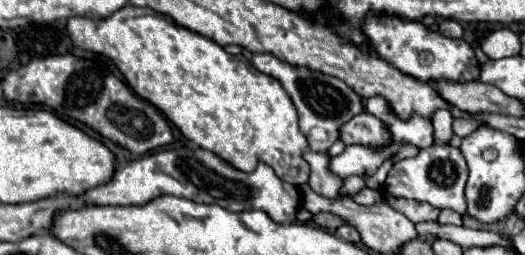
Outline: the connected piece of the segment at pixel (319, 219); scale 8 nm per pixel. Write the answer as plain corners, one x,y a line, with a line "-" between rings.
317,213
317,215
313,217
313,223
319,225
319,227
323,227
323,229
327,229
329,233
335,233
335,229
337,229
339,225
343,225
345,221
343,221
341,217
333,215
333,213

